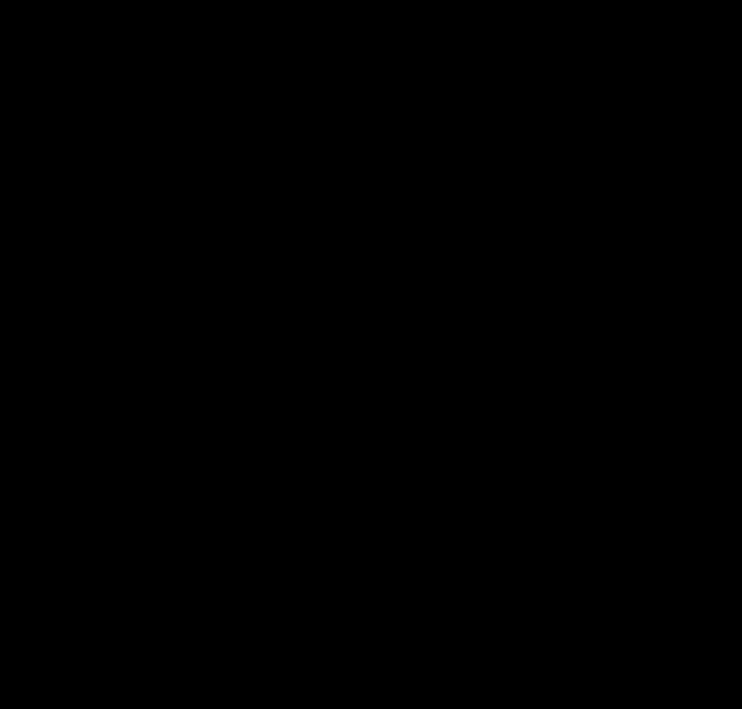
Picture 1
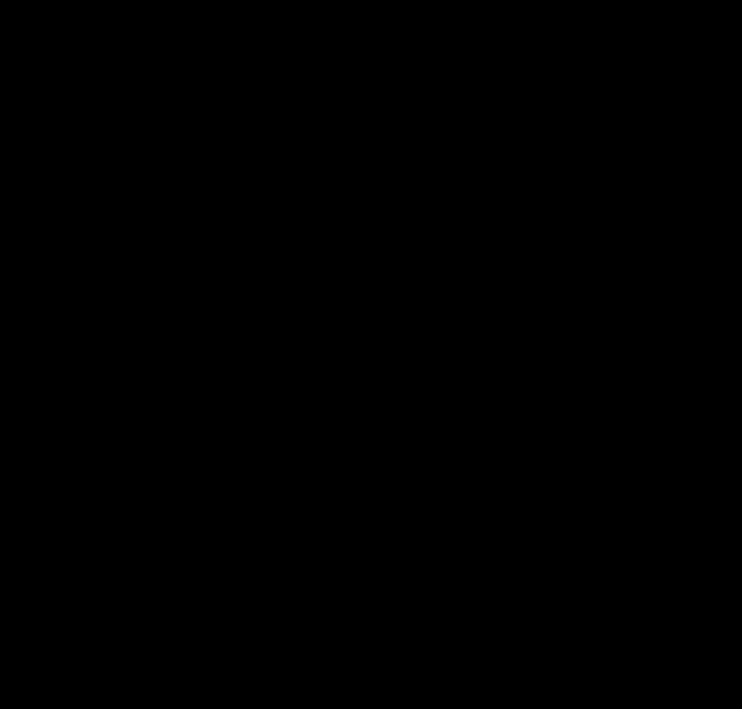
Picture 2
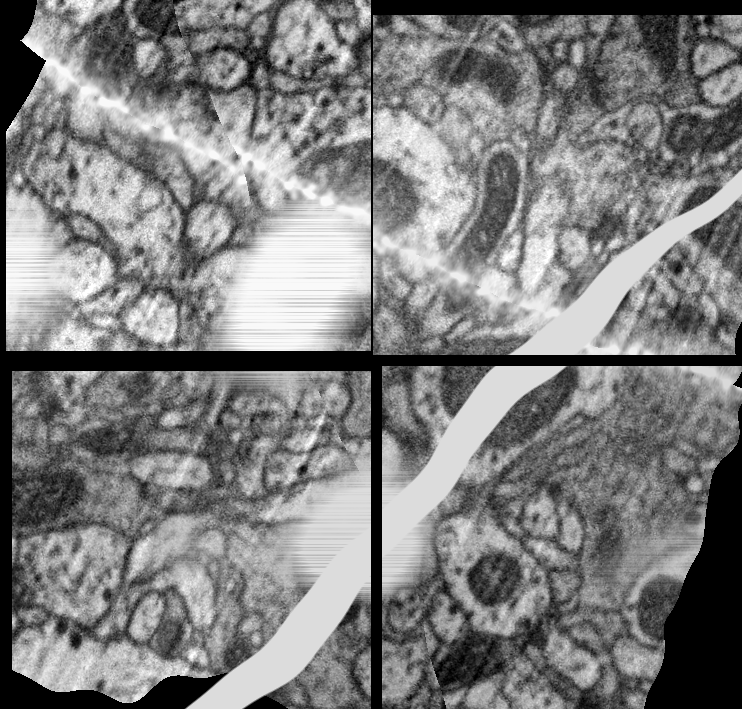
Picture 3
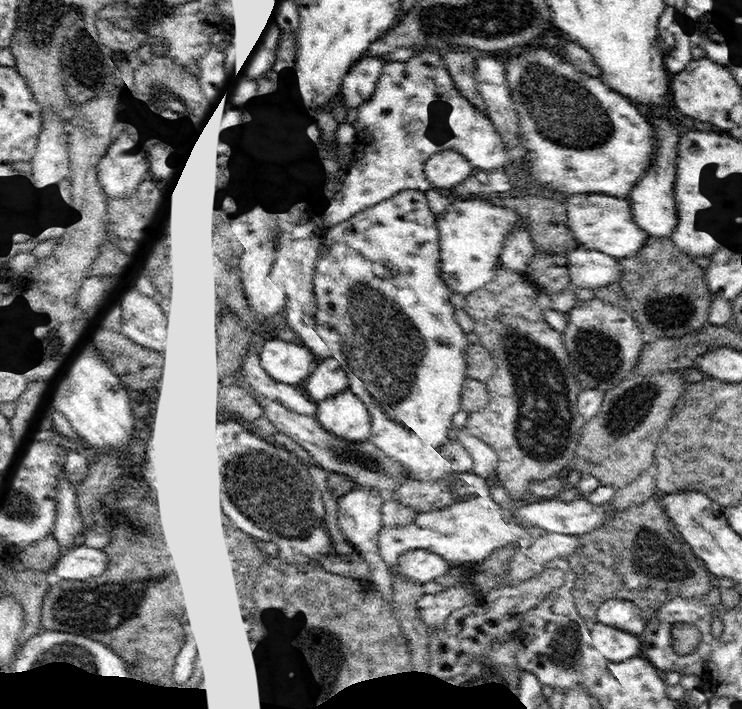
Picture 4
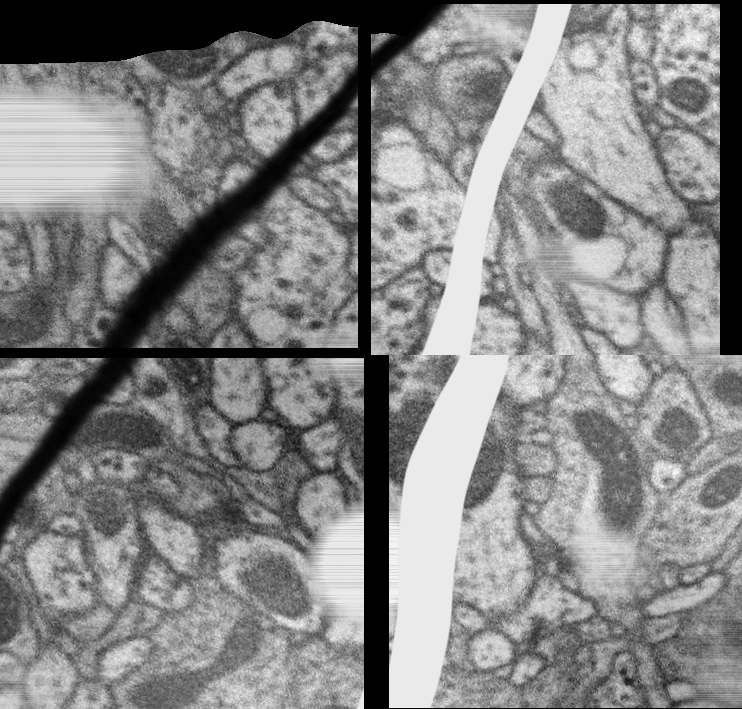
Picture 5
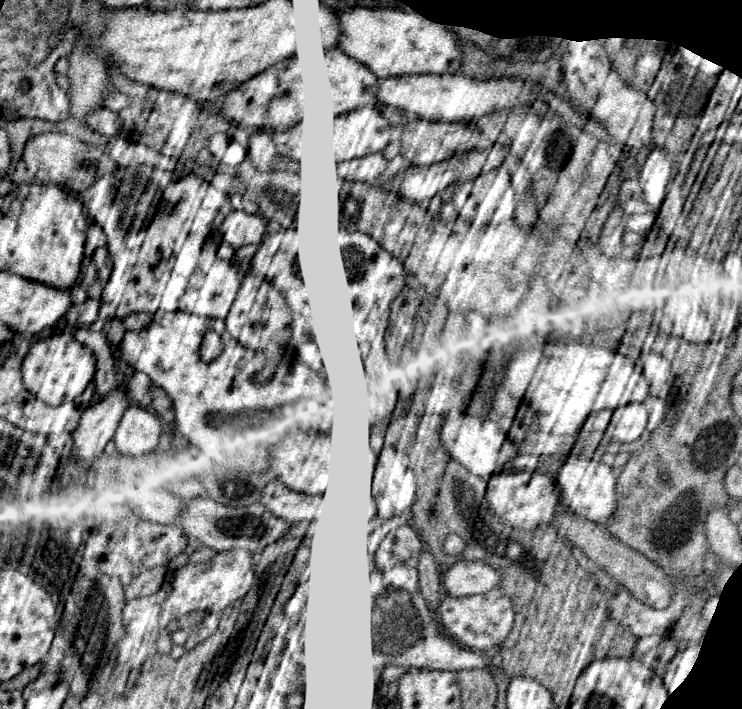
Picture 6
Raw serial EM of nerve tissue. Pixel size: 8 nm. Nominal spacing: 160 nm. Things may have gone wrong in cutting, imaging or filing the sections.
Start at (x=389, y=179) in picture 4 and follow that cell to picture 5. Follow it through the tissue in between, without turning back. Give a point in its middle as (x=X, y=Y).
(x=402, y=199)

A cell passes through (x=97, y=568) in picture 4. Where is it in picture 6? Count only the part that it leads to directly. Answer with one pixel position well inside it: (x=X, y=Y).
(x=527, y=700)

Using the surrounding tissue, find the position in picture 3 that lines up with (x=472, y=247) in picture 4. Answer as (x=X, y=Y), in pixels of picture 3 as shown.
(x=318, y=64)

